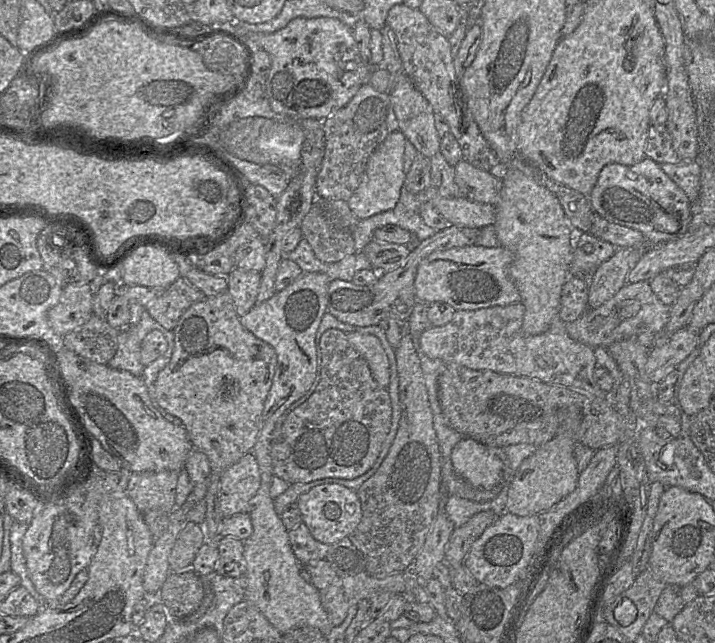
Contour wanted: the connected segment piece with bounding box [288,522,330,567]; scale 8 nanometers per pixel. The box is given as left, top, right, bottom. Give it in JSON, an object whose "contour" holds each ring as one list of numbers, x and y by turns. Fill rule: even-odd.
{"contour":[[303,522,290,530,288,535,293,553,304,567,310,562,324,559,329,551,330,545,317,541]]}

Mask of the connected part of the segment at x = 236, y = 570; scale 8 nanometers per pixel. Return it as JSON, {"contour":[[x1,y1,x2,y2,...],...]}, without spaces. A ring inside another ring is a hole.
{"contour":[[224,536,218,542,219,557,215,574,237,578,245,575,244,541,232,536]]}

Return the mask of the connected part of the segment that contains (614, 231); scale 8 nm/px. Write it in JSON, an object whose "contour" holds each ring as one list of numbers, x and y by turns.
{"contour":[[596,213,593,214,590,233,611,243,617,249,646,244,645,237,640,231,609,222]]}

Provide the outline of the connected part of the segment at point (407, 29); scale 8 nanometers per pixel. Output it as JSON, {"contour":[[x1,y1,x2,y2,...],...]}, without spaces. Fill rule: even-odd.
{"contour":[[404,4,394,5,389,10,386,27,395,35,397,49,403,64,403,72,427,99,434,112,440,114,448,123,449,133,459,143,463,159,475,168,502,179,507,174,509,167,490,148,468,110,455,72,454,56,451,52,448,37,437,31,419,8,412,9]]}

